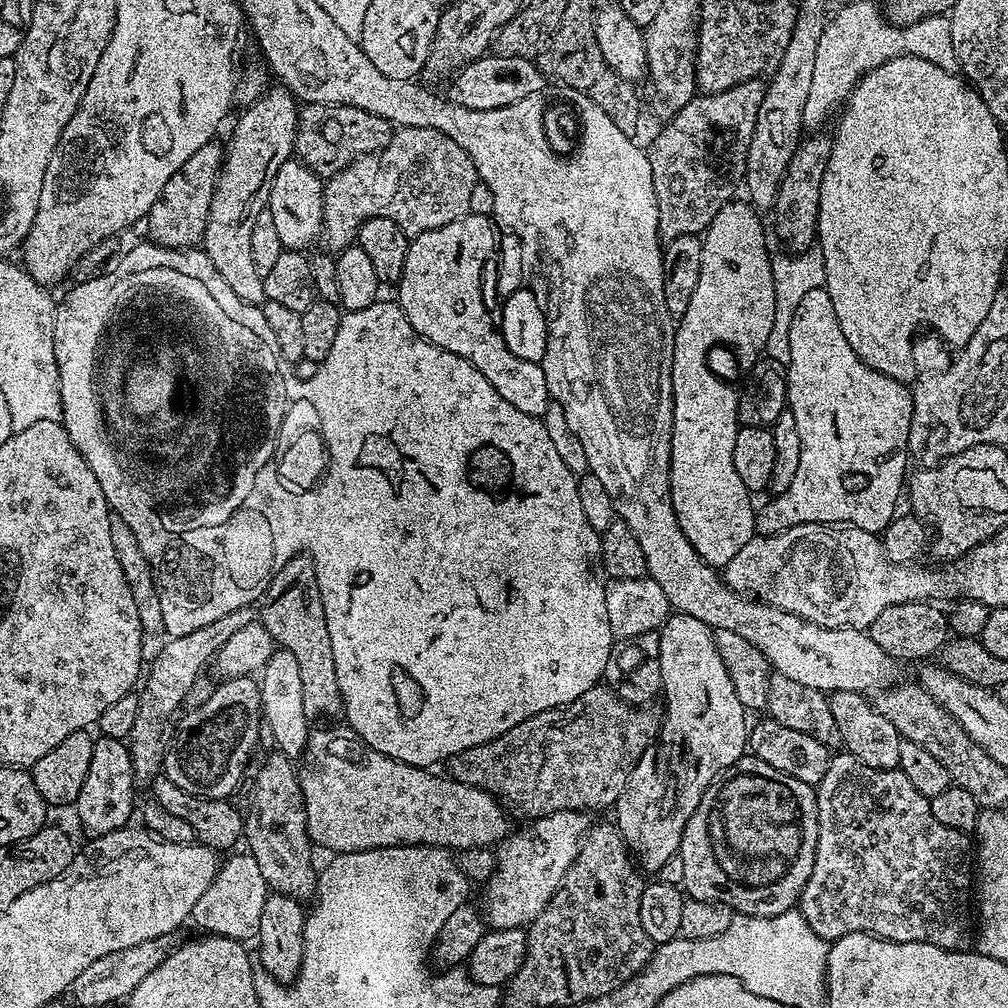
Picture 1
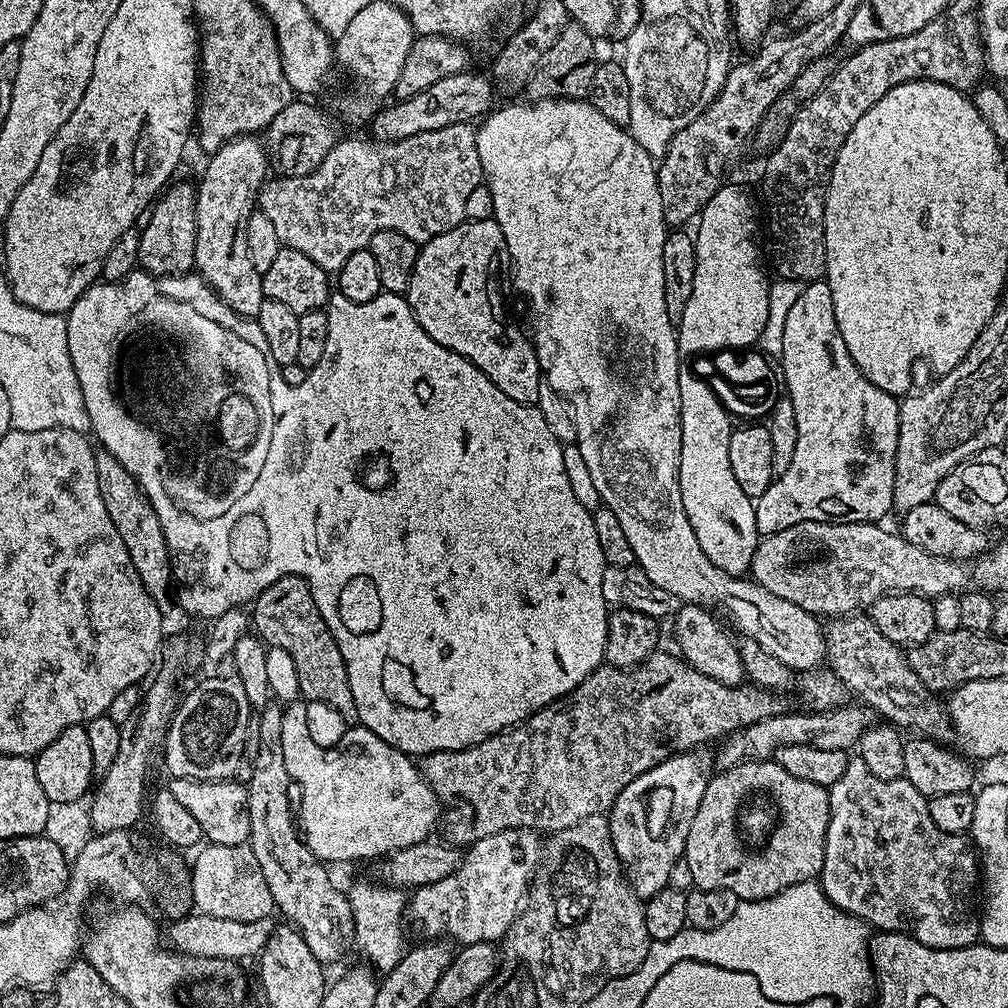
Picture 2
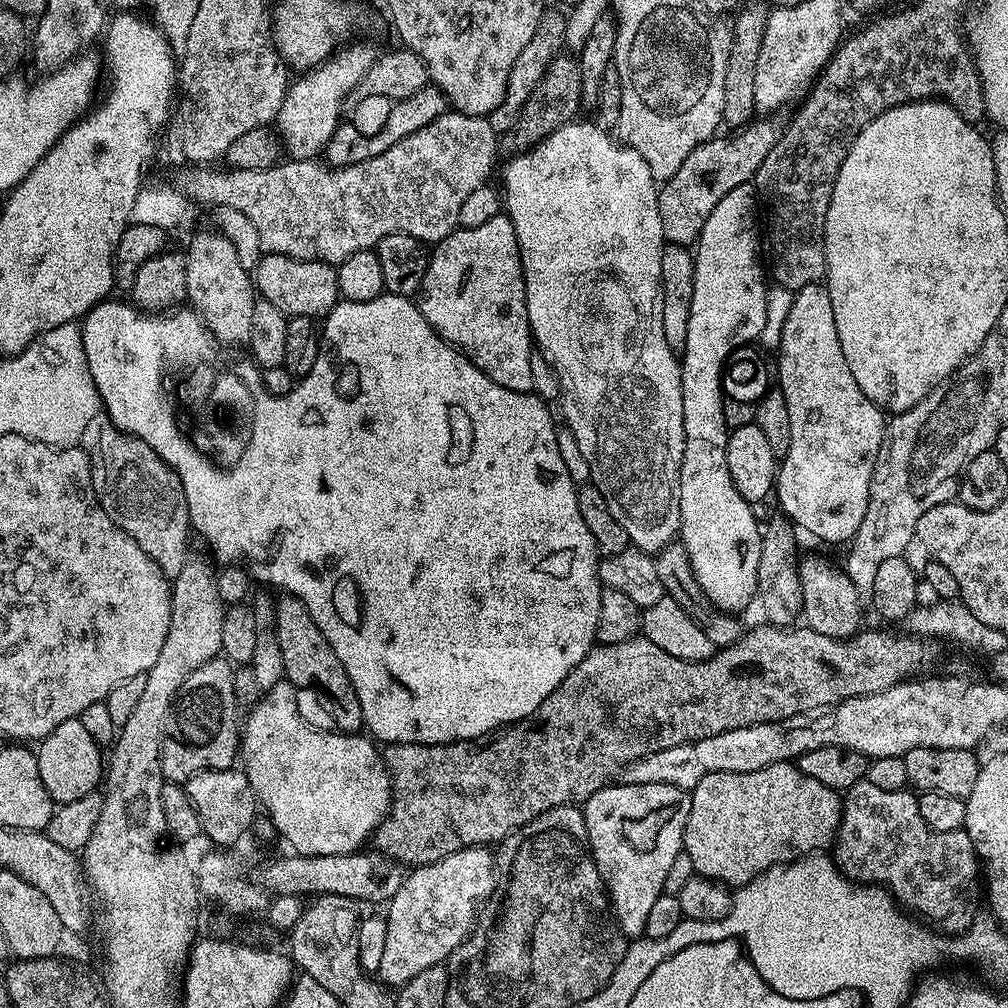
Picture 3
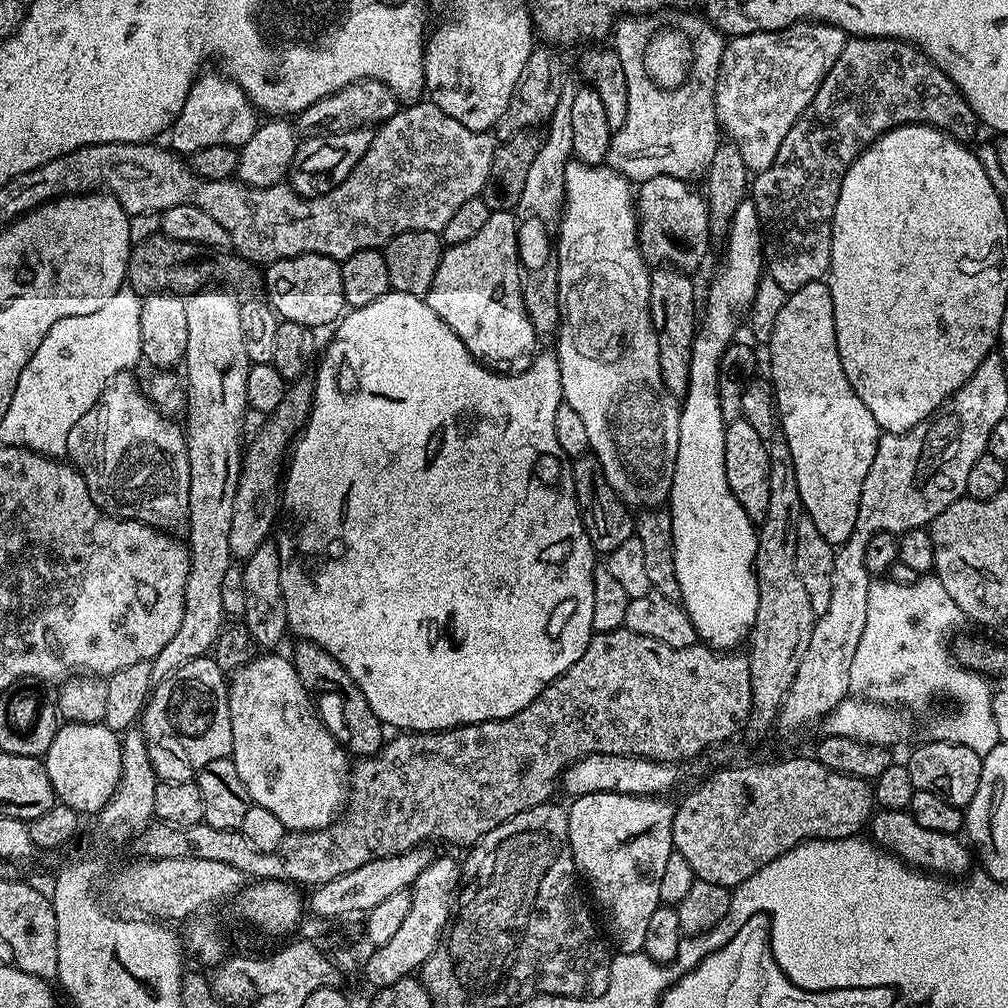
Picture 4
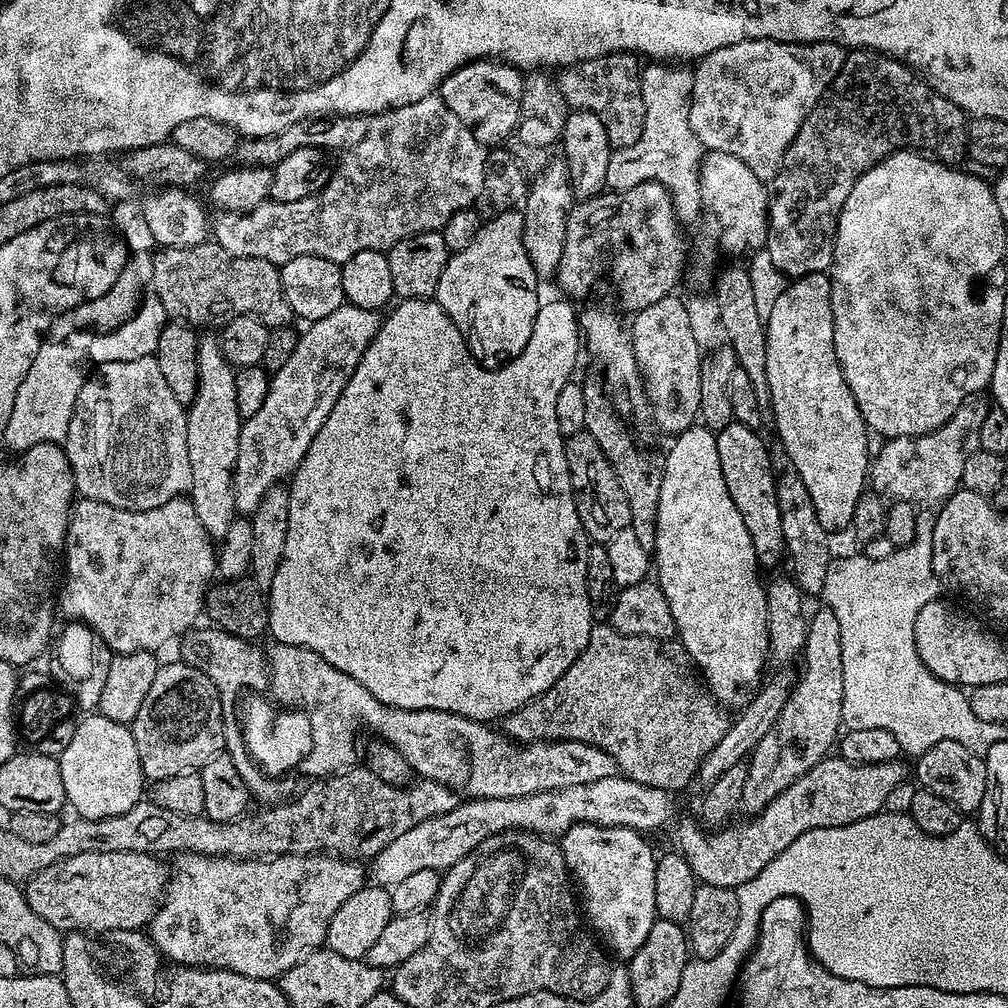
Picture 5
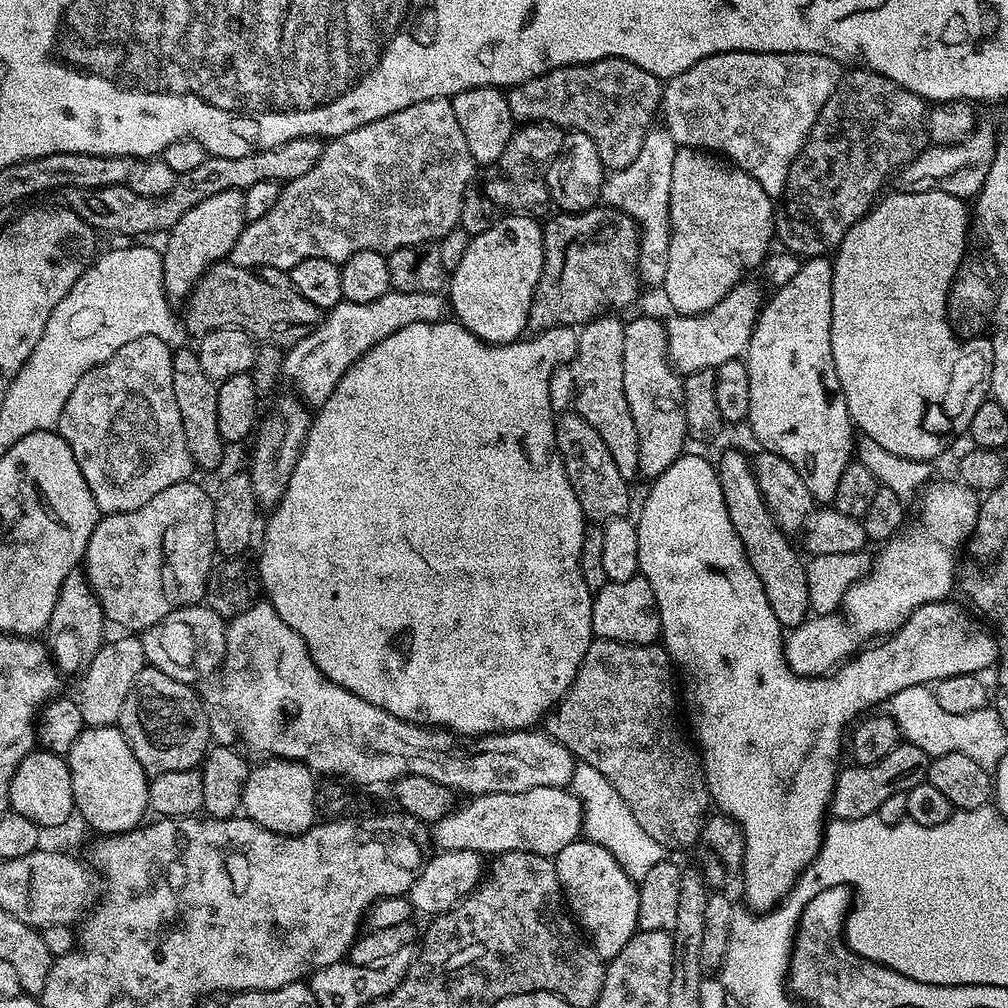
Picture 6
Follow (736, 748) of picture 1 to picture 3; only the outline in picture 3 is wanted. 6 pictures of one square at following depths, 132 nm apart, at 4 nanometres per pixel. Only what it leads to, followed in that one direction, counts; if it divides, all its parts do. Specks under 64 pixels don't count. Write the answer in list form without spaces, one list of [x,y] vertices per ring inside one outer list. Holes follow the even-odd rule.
[[[613,782],[608,787],[590,794],[590,798],[582,805],[588,847],[592,849],[592,857],[598,866],[600,877],[604,879],[612,915],[629,938],[643,937],[649,931],[646,917],[654,907],[654,902],[658,902],[658,898],[664,895],[666,874],[684,846],[686,818],[690,814],[691,801],[691,795],[678,786]]]

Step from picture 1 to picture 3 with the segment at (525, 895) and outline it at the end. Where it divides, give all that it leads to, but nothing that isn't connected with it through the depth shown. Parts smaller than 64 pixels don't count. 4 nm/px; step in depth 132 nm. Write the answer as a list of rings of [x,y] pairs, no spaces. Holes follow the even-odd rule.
[[[466,846],[433,864],[413,867],[398,886],[398,894],[386,905],[388,925],[379,979],[388,986],[402,986],[422,970],[444,964],[452,951],[472,935],[478,923],[476,907],[493,895],[495,884],[498,860],[488,846]]]

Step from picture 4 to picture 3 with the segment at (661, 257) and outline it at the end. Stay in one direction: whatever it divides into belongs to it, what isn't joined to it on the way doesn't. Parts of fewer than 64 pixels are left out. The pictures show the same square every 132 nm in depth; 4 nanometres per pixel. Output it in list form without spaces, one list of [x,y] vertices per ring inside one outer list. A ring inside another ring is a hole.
[[[756,118],[744,125],[739,130],[733,131],[732,136],[717,134],[711,140],[702,142],[678,166],[678,174],[674,174],[669,180],[659,185],[656,197],[658,198],[658,210],[662,214],[662,226],[664,227],[664,239],[669,244],[695,245],[696,239],[702,234],[702,226],[706,226],[706,218],[710,218],[710,210],[734,190],[734,186],[742,186],[749,183],[755,177],[757,170],[766,162],[766,154],[774,150],[774,146],[780,141],[782,124],[776,118]]]

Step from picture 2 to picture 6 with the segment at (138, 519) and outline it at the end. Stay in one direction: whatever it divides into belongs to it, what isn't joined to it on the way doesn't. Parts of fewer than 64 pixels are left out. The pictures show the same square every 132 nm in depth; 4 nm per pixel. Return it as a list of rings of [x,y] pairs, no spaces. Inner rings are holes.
[[[147,336],[126,342],[106,362],[91,368],[74,386],[74,394],[66,398],[58,431],[62,439],[74,450],[78,470],[94,494],[94,502],[101,513],[129,512],[146,506],[154,494],[162,494],[166,486],[189,479],[193,475],[192,455],[186,446],[182,430],[182,414],[178,414],[178,401],[174,399],[173,345],[162,338]]]

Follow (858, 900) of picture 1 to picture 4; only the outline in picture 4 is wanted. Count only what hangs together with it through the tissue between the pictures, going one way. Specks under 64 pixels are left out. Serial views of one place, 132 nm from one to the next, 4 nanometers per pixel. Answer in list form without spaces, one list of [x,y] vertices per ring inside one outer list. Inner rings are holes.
[[[877,811],[870,821],[871,828],[871,839],[884,851],[891,852],[892,855],[900,857],[905,864],[929,874],[943,878],[964,878],[969,875],[968,867],[971,866],[972,860],[974,864],[974,856],[969,845],[959,835],[938,834],[938,830],[926,830],[926,826],[918,826],[911,811]]]

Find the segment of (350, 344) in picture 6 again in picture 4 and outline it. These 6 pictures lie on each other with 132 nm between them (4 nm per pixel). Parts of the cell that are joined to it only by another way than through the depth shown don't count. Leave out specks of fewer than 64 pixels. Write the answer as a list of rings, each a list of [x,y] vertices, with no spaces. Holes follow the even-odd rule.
[[[306,380],[295,381],[285,394],[282,404],[278,406],[277,410],[272,412],[268,417],[268,422],[263,426],[262,430],[258,431],[254,440],[249,441],[245,449],[244,461],[241,464],[240,476],[238,482],[238,492],[235,495],[234,515],[230,524],[230,550],[233,559],[243,562],[248,560],[250,555],[258,550],[259,546],[267,543],[269,539],[269,532],[274,524],[274,516],[276,514],[276,496],[278,500],[278,492],[280,486],[280,476],[275,473],[278,464],[285,459],[287,450],[289,449],[291,440],[295,437],[304,424],[307,423],[308,414],[311,411],[313,385]]]

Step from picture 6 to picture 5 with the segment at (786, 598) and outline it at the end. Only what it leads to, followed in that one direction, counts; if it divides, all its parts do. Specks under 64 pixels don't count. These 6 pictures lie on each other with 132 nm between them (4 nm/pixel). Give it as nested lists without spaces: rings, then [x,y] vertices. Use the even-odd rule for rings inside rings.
[[[733,422],[716,433],[716,441],[718,462],[722,462],[722,478],[726,478],[726,490],[730,490],[730,498],[734,498],[738,514],[742,514],[742,522],[746,522],[750,542],[754,542],[757,565],[767,570],[778,567],[780,560],[782,564],[786,553],[776,493],[778,476],[768,457],[768,444],[759,436],[760,434],[757,429]]]

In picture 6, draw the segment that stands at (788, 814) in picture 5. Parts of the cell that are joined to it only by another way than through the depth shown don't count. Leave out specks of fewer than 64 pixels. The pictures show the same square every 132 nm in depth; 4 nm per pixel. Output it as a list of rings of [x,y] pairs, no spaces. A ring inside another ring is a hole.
[[[902,742],[882,762],[873,764],[856,764],[848,768],[841,767],[836,773],[836,785],[832,791],[830,812],[837,820],[853,820],[854,818],[866,818],[879,813],[882,802],[890,798],[890,794],[903,792],[907,794],[914,786],[925,783],[928,778],[928,766],[930,758],[926,750],[922,750],[913,744]]]

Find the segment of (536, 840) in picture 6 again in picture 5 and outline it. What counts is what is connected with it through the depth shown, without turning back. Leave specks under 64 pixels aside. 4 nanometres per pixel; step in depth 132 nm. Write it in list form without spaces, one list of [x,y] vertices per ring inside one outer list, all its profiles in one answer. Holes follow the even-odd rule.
[[[623,774],[607,776],[599,782],[590,782],[586,786],[570,786],[559,788],[549,792],[535,792],[518,798],[468,798],[457,803],[454,810],[446,814],[438,814],[434,818],[426,818],[426,822],[418,822],[418,826],[406,830],[399,838],[394,838],[383,848],[380,853],[371,861],[370,880],[373,885],[380,885],[383,888],[392,889],[398,882],[410,878],[418,870],[434,870],[440,872],[455,866],[459,860],[466,858],[486,838],[490,838],[499,832],[537,832],[539,836],[559,838],[566,830],[570,830],[576,824],[597,824],[613,828],[633,828],[641,834],[649,834],[655,828],[660,828],[672,816],[673,797],[661,788],[651,788],[640,782],[634,782],[630,777]]]

